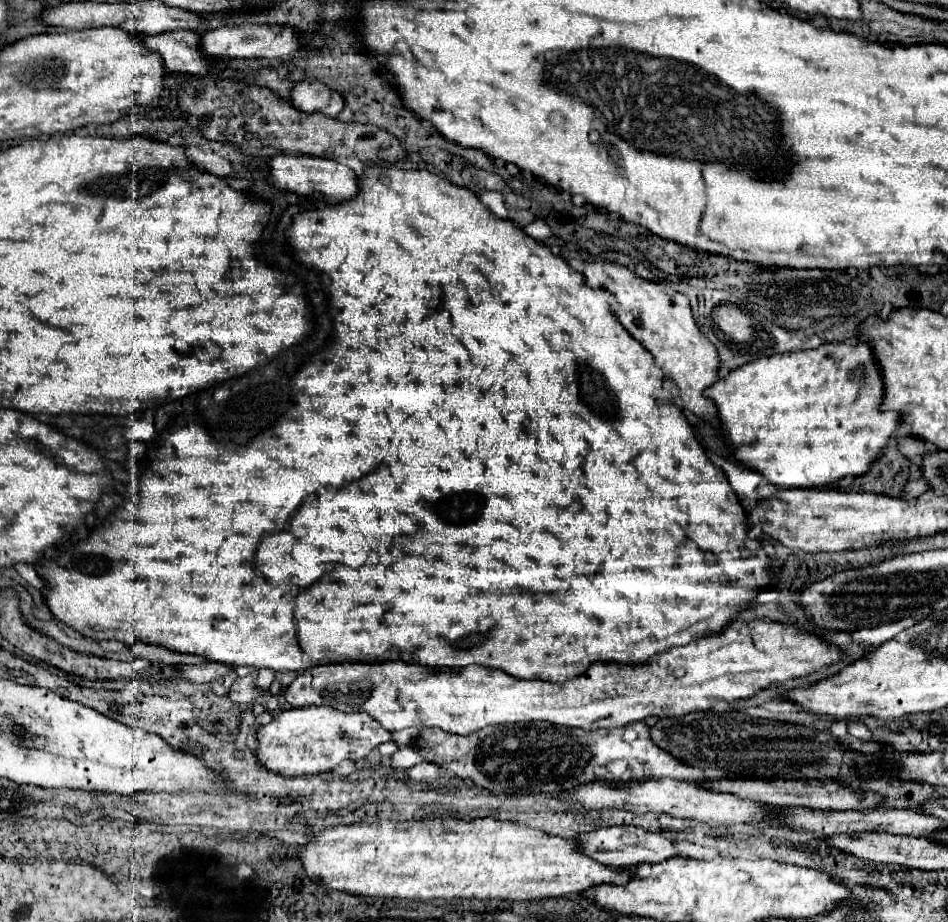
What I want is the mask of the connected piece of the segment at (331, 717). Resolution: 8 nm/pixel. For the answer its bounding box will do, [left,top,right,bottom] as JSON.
[258,707,390,777]

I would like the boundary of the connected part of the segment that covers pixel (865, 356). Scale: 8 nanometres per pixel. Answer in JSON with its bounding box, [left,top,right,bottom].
[706,343,902,487]

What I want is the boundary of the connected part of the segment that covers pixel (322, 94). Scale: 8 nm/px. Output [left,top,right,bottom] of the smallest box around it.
[290,79,344,115]

